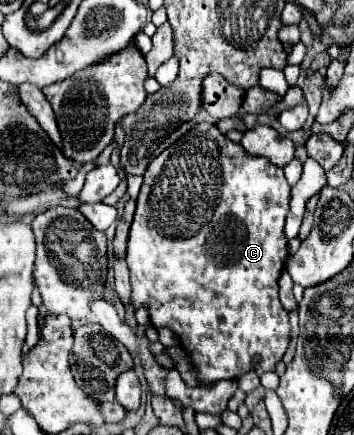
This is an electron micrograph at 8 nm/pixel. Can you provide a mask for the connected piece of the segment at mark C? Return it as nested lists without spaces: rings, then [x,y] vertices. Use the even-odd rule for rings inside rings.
[[[210,123],[194,125],[180,141],[176,141],[174,145],[164,149],[156,159],[152,159],[144,173],[144,183],[138,195],[138,205],[136,205],[134,221],[130,227],[128,251],[126,251],[126,261],[130,267],[130,285],[132,285],[130,301],[134,309],[148,307],[148,317],[150,317],[152,327],[156,329],[168,327],[180,339],[180,345],[188,353],[200,385],[214,385],[222,379],[232,379],[232,381],[240,379],[244,373],[252,371],[254,355],[262,357],[262,361],[254,367],[258,377],[264,375],[266,371],[274,371],[276,363],[282,361],[282,355],[290,343],[288,313],[284,311],[278,299],[278,279],[288,257],[288,239],[284,235],[288,201],[290,201],[290,185],[284,177],[284,171],[280,167],[272,167],[272,163],[268,163],[268,159],[264,157],[248,155],[240,143],[232,143],[216,125],[210,125]]]

